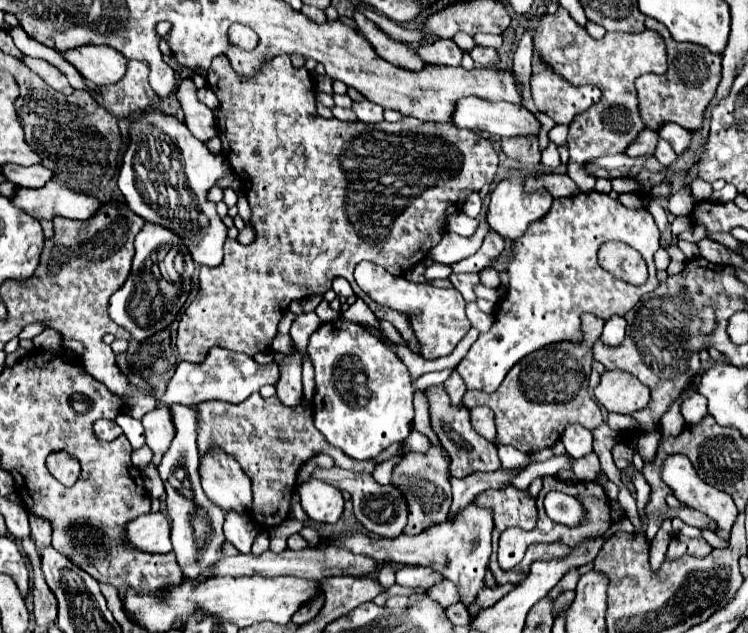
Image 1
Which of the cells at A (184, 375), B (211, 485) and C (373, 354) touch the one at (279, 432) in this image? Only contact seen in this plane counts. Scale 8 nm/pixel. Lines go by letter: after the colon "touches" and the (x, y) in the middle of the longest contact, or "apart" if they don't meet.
A: touches (226, 402)
B: touches (234, 460)
C: touches (330, 442)

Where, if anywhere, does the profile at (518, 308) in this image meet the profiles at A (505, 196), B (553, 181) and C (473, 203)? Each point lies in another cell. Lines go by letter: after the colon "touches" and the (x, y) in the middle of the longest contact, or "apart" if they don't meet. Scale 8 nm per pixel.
A: touches (532, 221)
B: touches (567, 197)
C: apart

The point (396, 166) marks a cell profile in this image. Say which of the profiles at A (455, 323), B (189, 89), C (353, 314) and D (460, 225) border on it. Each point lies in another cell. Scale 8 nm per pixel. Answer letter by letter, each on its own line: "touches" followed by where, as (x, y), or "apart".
A: touches (382, 304)
B: touches (216, 122)
C: touches (368, 306)
D: touches (448, 216)

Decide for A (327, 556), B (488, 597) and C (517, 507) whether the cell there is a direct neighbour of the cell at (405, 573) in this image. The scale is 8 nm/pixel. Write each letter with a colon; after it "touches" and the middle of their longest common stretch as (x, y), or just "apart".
A: apart
B: apart
C: apart

